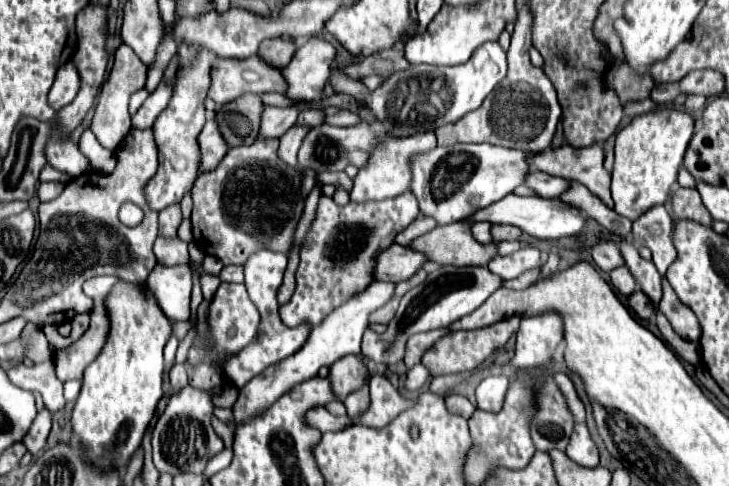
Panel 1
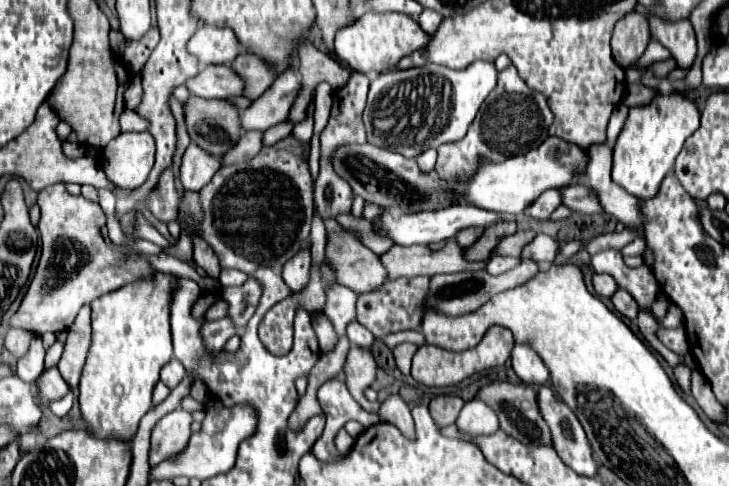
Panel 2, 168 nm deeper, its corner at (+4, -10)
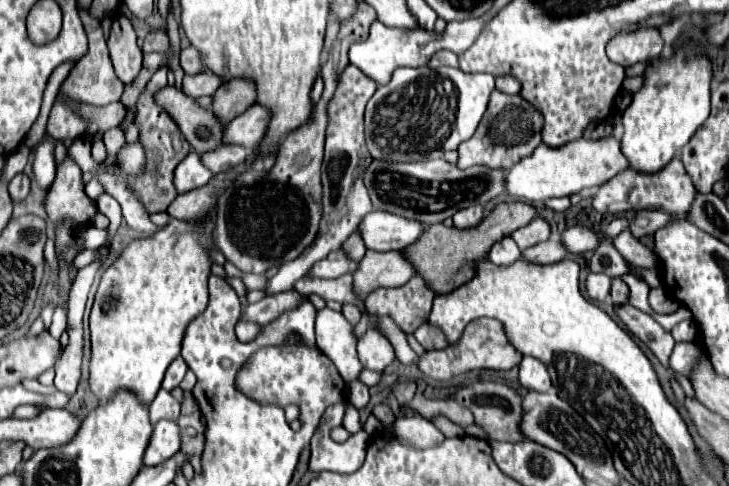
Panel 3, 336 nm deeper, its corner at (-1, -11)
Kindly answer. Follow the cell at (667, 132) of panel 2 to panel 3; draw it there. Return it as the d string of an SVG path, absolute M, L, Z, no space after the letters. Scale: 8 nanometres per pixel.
M686 44L670 60L658 58L646 68L646 82L622 114L622 152L632 170L640 174L660 172L710 116L710 62L696 56L698 46Z

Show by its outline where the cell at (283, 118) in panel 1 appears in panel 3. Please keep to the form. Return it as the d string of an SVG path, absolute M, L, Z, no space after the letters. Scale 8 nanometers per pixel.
M224 144L224 146L216 148L216 152L206 152L200 158L204 164L208 164L212 174L220 174L220 172L226 172L226 170L238 166L240 162L244 162L246 148L236 146L236 144Z

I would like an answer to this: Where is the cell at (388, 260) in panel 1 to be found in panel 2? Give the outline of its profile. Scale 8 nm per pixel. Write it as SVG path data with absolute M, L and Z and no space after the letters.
M327 219L324 223L327 231L325 259L327 259L329 267L335 271L335 279L341 285L349 287L355 293L363 293L363 291L373 291L387 281L387 271L383 269L381 261L377 259L377 255L371 249L361 245L357 241L357 237L343 229L335 219Z

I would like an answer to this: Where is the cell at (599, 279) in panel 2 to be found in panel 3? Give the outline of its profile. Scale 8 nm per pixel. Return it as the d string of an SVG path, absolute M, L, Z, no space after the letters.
M590 272L588 278L586 278L586 292L596 302L604 302L608 298L610 286L612 286L612 278L606 276L606 274L594 274L594 272Z

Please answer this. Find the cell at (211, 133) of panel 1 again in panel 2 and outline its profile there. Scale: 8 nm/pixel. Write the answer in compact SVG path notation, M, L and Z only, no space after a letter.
M191 143L181 157L179 179L187 191L201 191L211 181L211 177L219 167L221 167L219 159L207 155L207 151Z

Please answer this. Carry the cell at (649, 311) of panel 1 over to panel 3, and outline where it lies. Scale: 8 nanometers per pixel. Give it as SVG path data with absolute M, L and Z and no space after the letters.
M614 278L614 282L612 282L612 302L616 304L616 306L624 306L624 304L628 304L628 298L630 298L630 290L628 290L628 286L622 282L622 278Z

